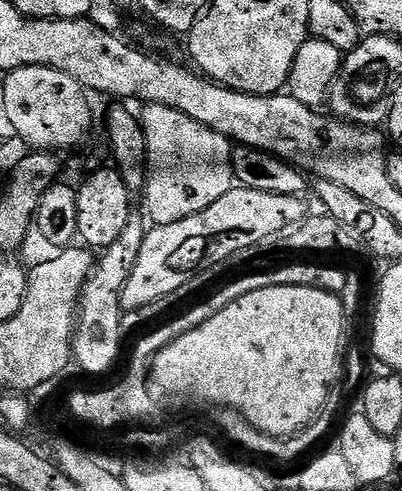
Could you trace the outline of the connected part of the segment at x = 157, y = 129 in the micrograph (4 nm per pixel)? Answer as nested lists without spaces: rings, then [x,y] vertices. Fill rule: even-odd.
[[[145,105],[143,111],[149,156],[143,194],[144,212],[153,225],[179,223],[179,219],[187,219],[187,215],[211,207],[215,199],[223,199],[227,191],[235,188],[234,146],[229,138],[203,127],[203,123],[195,123],[195,119],[171,107]]]

